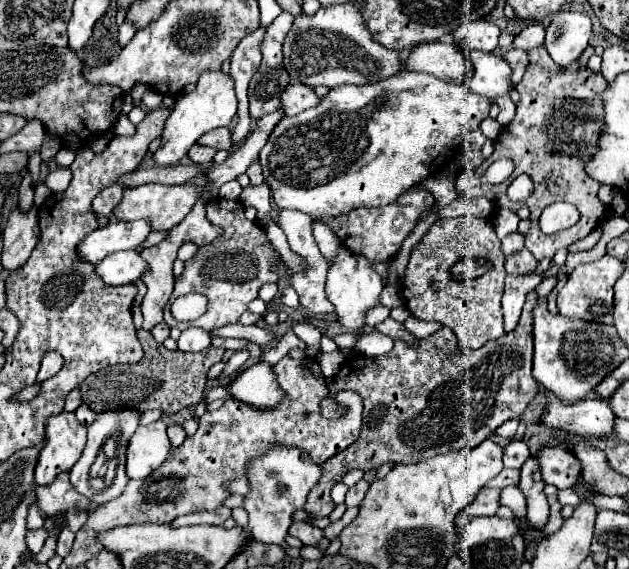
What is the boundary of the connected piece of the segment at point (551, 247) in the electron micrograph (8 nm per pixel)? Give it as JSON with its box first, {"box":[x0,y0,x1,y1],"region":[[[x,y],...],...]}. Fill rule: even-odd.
{"box":[481,46,607,260],"region":[[[543,46],[529,50],[529,64],[527,64],[527,70],[523,74],[523,80],[519,82],[521,102],[517,104],[515,118],[499,132],[499,136],[495,140],[495,150],[493,150],[491,158],[485,160],[485,170],[487,170],[491,162],[495,162],[501,156],[507,156],[515,162],[515,172],[503,184],[497,184],[497,186],[481,184],[481,194],[489,200],[495,200],[499,206],[511,206],[511,200],[507,198],[507,186],[521,174],[527,174],[531,178],[533,192],[529,198],[535,196],[535,202],[525,200],[525,204],[531,210],[531,228],[525,234],[525,248],[533,254],[535,260],[543,260],[543,258],[551,260],[557,250],[567,248],[569,244],[573,244],[579,238],[585,238],[595,226],[603,224],[603,220],[607,216],[607,208],[597,198],[599,184],[595,180],[589,180],[589,176],[585,176],[585,172],[583,172],[585,160],[589,160],[589,156],[597,150],[597,132],[603,126],[603,110],[601,110],[599,92],[603,92],[605,86],[607,86],[607,82],[599,72],[591,72],[589,68],[581,68],[579,62],[573,62],[567,68],[559,68],[559,64],[555,64],[551,60],[551,56],[545,52]],[[553,202],[571,202],[581,212],[581,220],[575,226],[571,226],[569,230],[561,230],[557,234],[543,234],[539,230],[539,224],[537,224],[539,214],[543,212],[545,206],[549,206]]]}

